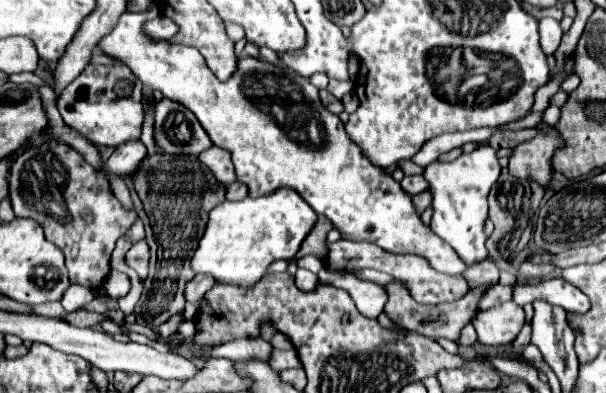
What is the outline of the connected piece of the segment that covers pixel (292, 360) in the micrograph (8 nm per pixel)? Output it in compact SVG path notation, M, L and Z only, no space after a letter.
M273 348L271 356L269 356L269 364L273 364L273 368L277 368L277 372L301 366L301 362L297 360L297 352L293 348L291 350L277 350L277 348Z

